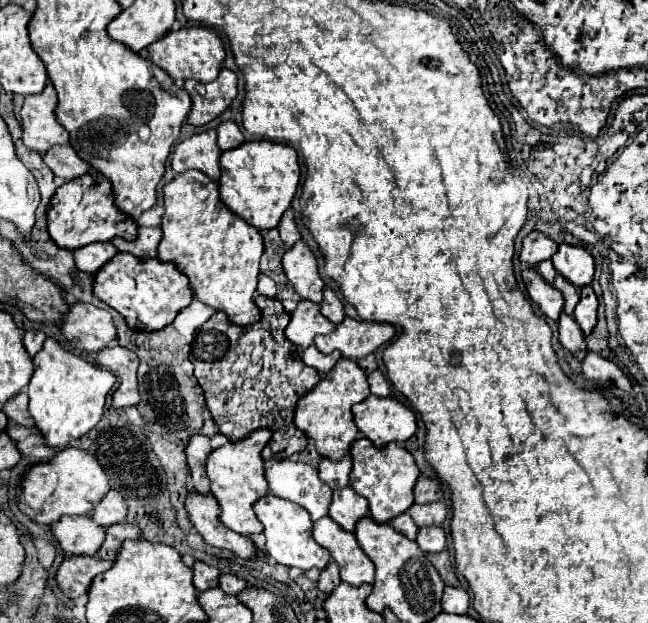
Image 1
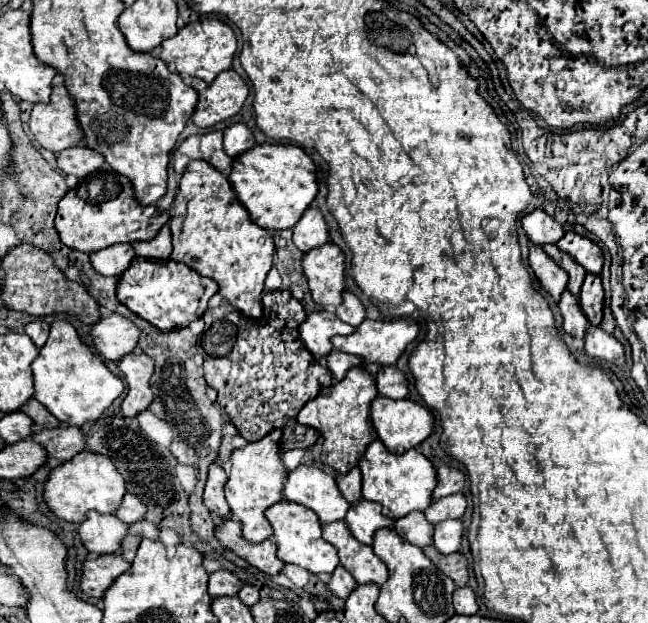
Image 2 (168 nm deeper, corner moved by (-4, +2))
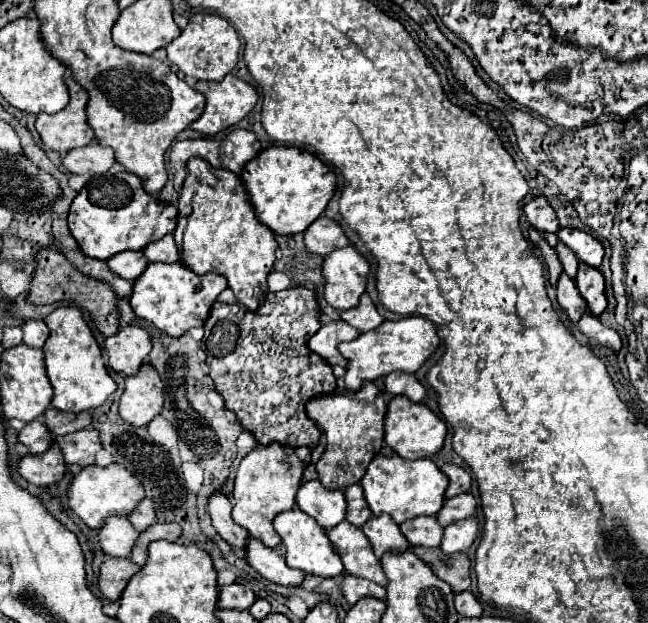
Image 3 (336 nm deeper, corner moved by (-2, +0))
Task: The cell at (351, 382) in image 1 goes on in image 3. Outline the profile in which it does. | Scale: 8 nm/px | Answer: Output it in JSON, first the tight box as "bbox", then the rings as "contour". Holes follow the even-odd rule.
{"bbox":[305,383,387,527],"contour":[[[363,383],[361,391],[343,389],[343,391],[333,391],[333,393],[315,397],[307,401],[305,409],[307,409],[307,415],[319,427],[323,427],[323,433],[327,439],[325,453],[317,461],[319,479],[327,489],[341,489],[341,491],[345,489],[347,521],[353,523],[355,527],[363,527],[373,517],[373,513],[367,507],[361,485],[353,485],[353,483],[361,481],[363,471],[367,469],[367,463],[383,447],[383,419],[387,413],[387,399],[377,389],[375,383]]]}

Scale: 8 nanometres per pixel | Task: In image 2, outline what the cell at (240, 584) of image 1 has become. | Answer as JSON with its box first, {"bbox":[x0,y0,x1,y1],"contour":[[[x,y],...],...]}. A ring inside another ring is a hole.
{"bbox":[237,583,259,607],"contour":[[[245,583],[245,585],[239,589],[237,597],[239,597],[247,607],[251,607],[251,605],[255,605],[255,603],[259,601],[259,591],[257,591],[257,587]]]}

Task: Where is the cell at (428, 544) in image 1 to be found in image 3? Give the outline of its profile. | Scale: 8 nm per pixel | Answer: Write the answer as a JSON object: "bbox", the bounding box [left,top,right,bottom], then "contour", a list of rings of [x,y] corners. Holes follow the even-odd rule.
{"bbox":[441,517,479,555],"contour":[[[467,517],[463,521],[451,523],[443,535],[443,543],[441,543],[443,553],[449,555],[457,551],[467,551],[477,539],[477,533],[479,533],[479,521],[475,517]]]}

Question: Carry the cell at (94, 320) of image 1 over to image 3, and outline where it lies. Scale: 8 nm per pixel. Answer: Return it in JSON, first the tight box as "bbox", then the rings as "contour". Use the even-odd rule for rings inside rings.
{"bbox":[105,325,151,377],"contour":[[[123,325],[117,335],[105,341],[109,365],[113,371],[129,377],[139,371],[151,353],[151,337],[145,329],[135,325]]]}

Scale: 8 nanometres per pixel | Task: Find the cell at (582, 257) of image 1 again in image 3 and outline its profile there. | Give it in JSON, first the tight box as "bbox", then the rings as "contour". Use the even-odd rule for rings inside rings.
{"bbox":[557,229,603,267],"contour":[[[561,229],[557,237],[579,257],[579,261],[591,265],[591,267],[601,267],[603,261],[603,245],[597,241],[593,235],[579,231],[579,229]]]}

